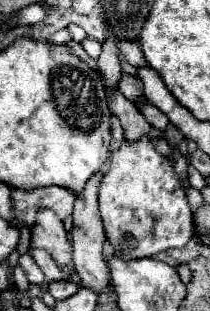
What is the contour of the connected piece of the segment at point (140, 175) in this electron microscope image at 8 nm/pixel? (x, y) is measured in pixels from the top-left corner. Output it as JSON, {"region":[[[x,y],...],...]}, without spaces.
{"region":[[[149,135],[139,141],[125,139],[111,155],[109,171],[99,185],[99,209],[115,255],[121,253],[125,259],[153,257],[171,247],[185,247],[193,237],[193,213],[187,201],[187,161],[179,149],[173,149],[171,157],[161,155]]]}

